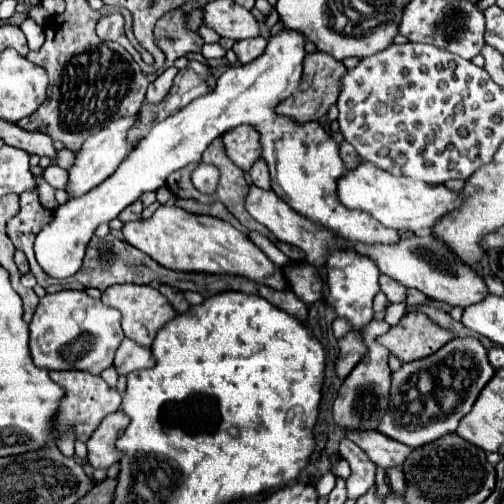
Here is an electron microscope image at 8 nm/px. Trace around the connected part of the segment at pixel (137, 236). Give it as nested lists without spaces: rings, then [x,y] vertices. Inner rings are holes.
[[[160,205],[150,219],[124,223],[124,239],[156,259],[160,265],[174,271],[202,271],[202,273],[232,273],[252,281],[260,281],[274,289],[286,289],[282,269],[276,265],[238,229],[228,221],[210,215],[194,215],[180,207]],[[278,271],[278,273],[276,273]]]

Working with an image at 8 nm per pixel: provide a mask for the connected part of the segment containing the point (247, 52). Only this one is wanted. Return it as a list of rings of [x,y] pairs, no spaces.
[[[258,37],[258,39],[240,39],[234,43],[232,51],[236,53],[240,63],[250,63],[254,61],[258,55],[262,55],[266,49],[266,39]]]

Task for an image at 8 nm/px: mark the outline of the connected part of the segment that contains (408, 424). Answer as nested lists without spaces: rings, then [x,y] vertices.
[[[476,337],[452,339],[434,355],[404,363],[400,371],[392,373],[390,413],[382,417],[378,431],[410,447],[420,447],[454,433],[458,421],[472,409],[478,393],[492,375],[494,369],[488,363],[486,349]]]

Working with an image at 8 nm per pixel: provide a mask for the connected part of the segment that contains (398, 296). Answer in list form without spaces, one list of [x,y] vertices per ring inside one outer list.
[[[380,275],[380,289],[386,293],[390,303],[406,301],[406,287],[400,287],[394,279],[388,279],[388,277]]]

